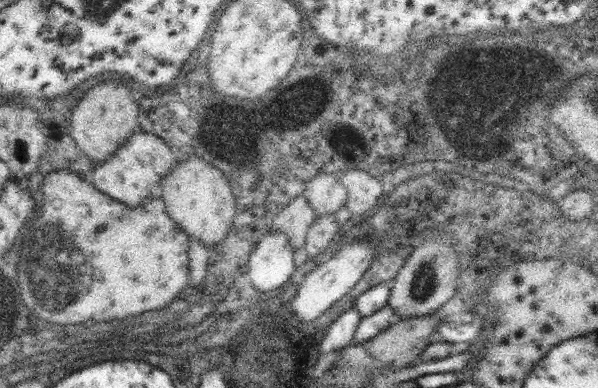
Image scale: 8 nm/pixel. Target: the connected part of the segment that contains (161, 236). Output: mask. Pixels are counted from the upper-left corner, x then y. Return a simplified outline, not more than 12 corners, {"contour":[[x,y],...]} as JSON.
{"contour":[[48,172],[22,234],[22,300],[54,324],[166,308],[190,240]]}

